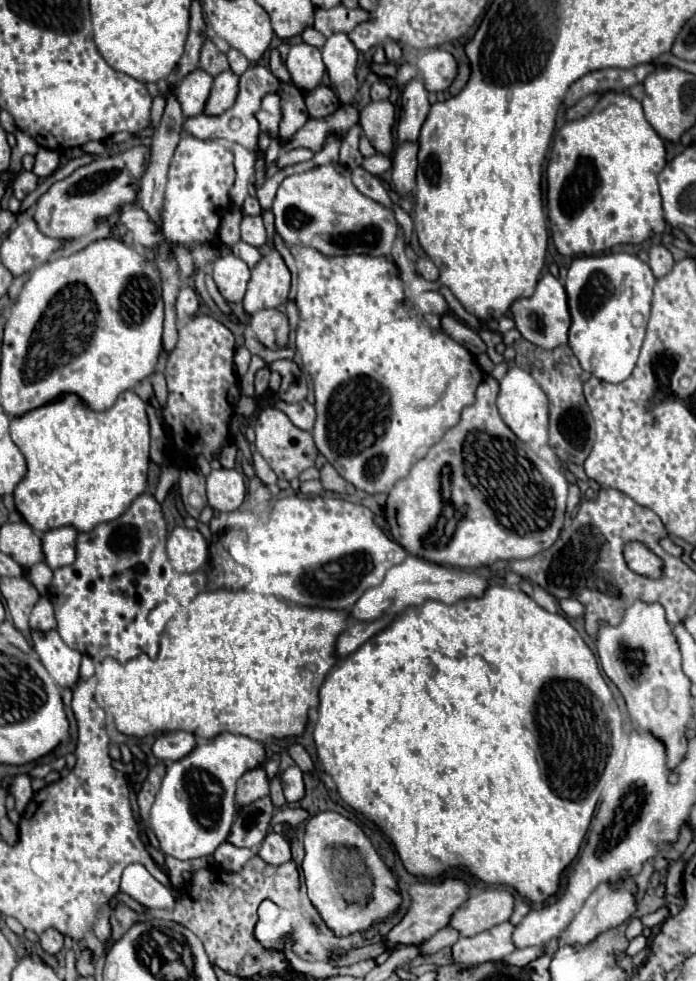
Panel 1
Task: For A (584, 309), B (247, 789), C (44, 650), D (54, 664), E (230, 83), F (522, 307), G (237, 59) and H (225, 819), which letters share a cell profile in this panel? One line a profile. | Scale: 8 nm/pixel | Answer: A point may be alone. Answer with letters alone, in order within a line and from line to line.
A
B
C D
E
F
G
H

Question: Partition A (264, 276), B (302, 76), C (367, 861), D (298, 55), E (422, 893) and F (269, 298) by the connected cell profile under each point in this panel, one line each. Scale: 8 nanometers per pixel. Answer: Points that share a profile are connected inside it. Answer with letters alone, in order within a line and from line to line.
A F
B D
C
E

